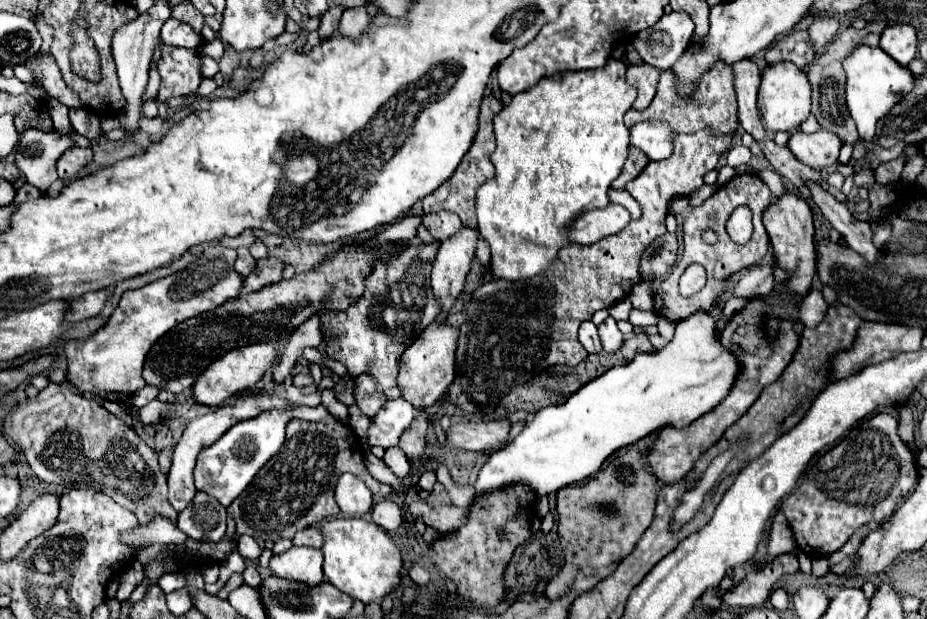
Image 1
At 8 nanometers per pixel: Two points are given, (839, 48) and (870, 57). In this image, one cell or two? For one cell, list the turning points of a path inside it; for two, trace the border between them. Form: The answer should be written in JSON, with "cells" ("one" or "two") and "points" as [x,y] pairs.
{"cells":"two","points":[[860,136],[855,121],[847,108],[845,92],[847,75],[843,62],[848,57],[851,57],[851,54],[859,46],[880,47]]}

